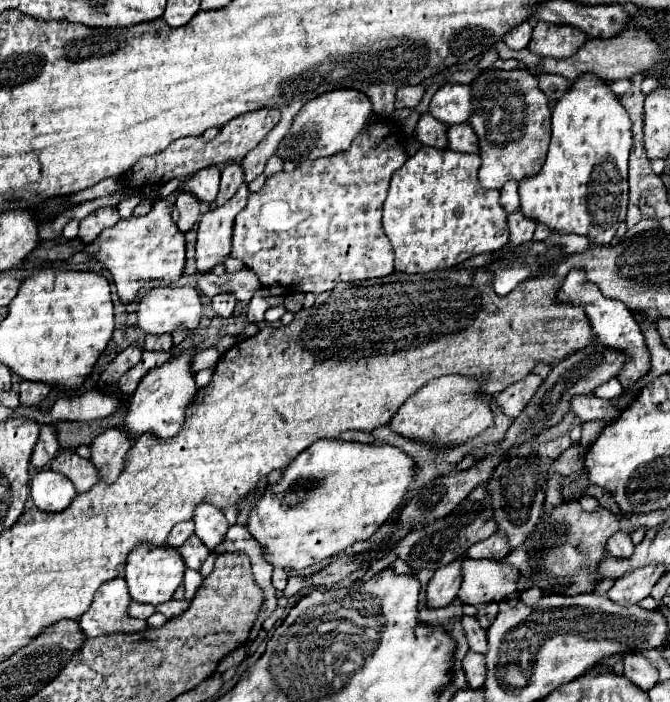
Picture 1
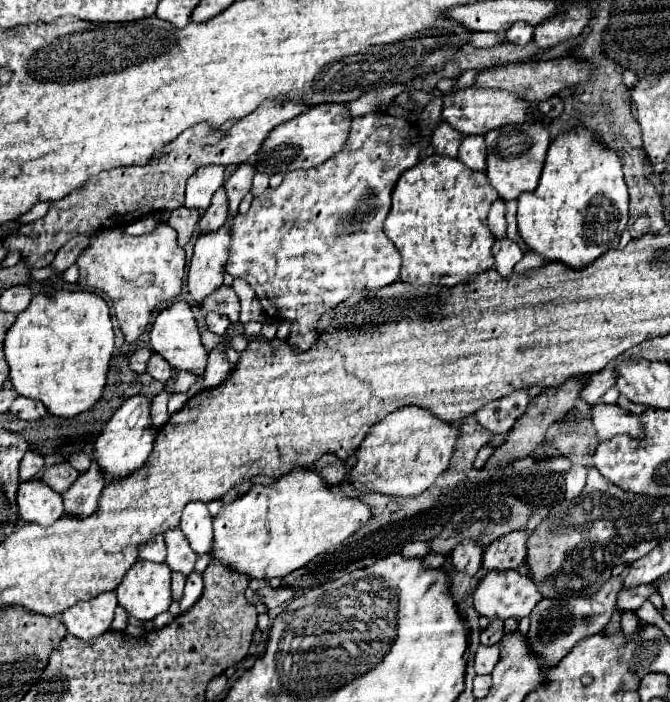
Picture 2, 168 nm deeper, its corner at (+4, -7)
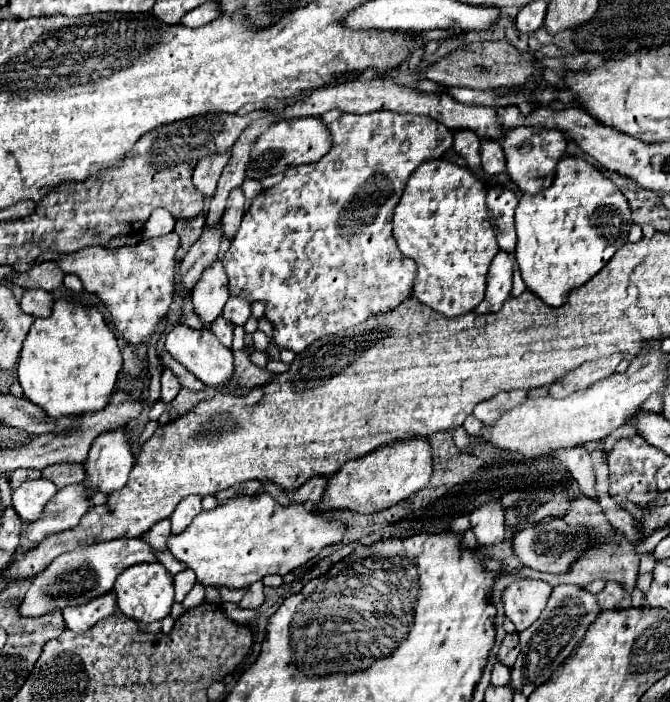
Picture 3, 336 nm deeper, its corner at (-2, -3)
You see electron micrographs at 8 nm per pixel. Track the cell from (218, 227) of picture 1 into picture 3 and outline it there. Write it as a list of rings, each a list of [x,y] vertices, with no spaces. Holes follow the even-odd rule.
[[[215,260],[209,264],[197,284],[191,292],[193,310],[201,316],[203,324],[209,326],[223,310],[227,298],[229,298],[229,286],[227,286],[227,274],[223,270],[221,260]]]

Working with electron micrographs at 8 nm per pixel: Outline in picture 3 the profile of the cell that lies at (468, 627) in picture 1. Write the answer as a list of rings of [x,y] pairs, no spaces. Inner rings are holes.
[[[497,662],[497,664],[493,666],[493,670],[491,670],[491,682],[493,682],[495,686],[505,686],[505,684],[509,682],[509,668],[507,668],[505,664]]]

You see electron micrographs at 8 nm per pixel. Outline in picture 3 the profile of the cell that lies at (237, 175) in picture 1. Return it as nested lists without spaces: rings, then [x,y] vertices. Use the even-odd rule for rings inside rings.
[[[217,222],[215,226],[205,226],[199,240],[189,248],[187,256],[181,260],[179,266],[179,284],[183,284],[185,290],[191,290],[203,268],[207,268],[207,264],[211,264],[217,258],[221,238],[223,224]]]

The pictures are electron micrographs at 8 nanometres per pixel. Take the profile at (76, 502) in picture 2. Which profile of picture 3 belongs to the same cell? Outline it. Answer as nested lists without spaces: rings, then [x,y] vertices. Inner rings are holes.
[[[71,484],[55,494],[51,506],[47,506],[47,514],[35,520],[27,528],[27,536],[33,542],[41,542],[47,534],[71,530],[79,524],[83,514],[89,510],[89,496],[85,484]]]

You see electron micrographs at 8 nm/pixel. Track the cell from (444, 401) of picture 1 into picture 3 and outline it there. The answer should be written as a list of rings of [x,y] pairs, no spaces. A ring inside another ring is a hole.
[[[407,438],[401,442],[391,442],[373,450],[371,454],[349,460],[337,474],[331,476],[329,486],[325,490],[323,500],[319,502],[319,510],[335,510],[349,508],[355,512],[379,512],[389,508],[411,494],[423,490],[433,474],[433,446],[427,438]]]

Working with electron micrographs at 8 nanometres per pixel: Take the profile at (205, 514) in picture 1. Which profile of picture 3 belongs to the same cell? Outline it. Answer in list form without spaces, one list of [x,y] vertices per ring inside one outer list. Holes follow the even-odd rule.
[[[187,496],[185,500],[181,500],[175,508],[175,512],[171,514],[171,532],[173,534],[181,534],[183,530],[187,530],[187,526],[193,522],[193,518],[201,512],[201,496]]]

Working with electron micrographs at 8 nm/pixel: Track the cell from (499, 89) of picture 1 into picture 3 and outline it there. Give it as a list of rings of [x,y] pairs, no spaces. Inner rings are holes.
[[[513,128],[501,138],[501,146],[507,160],[507,174],[523,194],[539,194],[551,186],[555,176],[555,164],[565,154],[565,136],[561,130],[545,128]]]

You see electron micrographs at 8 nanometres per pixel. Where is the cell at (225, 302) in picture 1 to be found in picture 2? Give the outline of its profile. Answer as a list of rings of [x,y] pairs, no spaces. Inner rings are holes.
[[[207,314],[207,328],[217,334],[217,336],[223,336],[225,330],[229,326],[229,318],[225,316],[219,316],[219,314]]]

